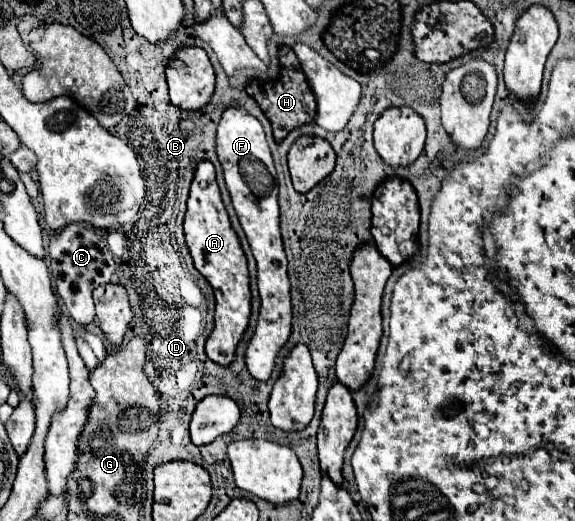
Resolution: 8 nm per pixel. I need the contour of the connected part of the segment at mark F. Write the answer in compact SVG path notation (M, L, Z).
M228 108L222 114L216 134L216 152L224 168L226 188L232 196L238 220L250 242L252 254L258 262L258 290L260 290L260 318L256 332L246 350L248 372L256 380L268 380L280 348L292 334L292 304L288 282L288 260L280 234L280 210L278 210L278 184L272 154L262 130L262 124L240 108Z

